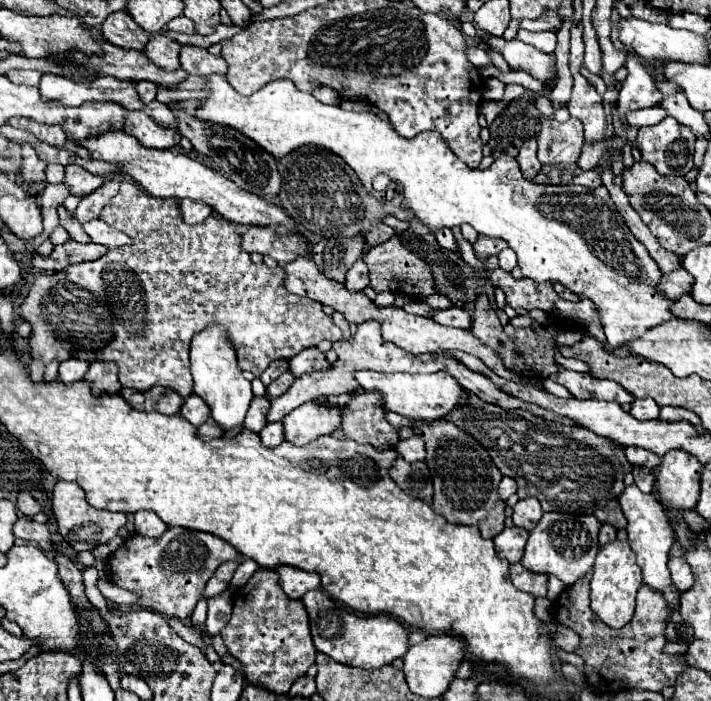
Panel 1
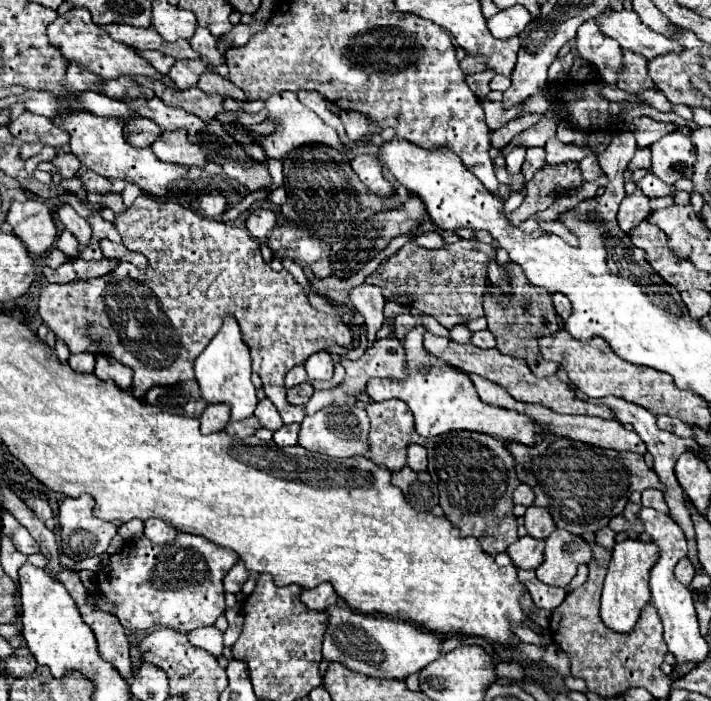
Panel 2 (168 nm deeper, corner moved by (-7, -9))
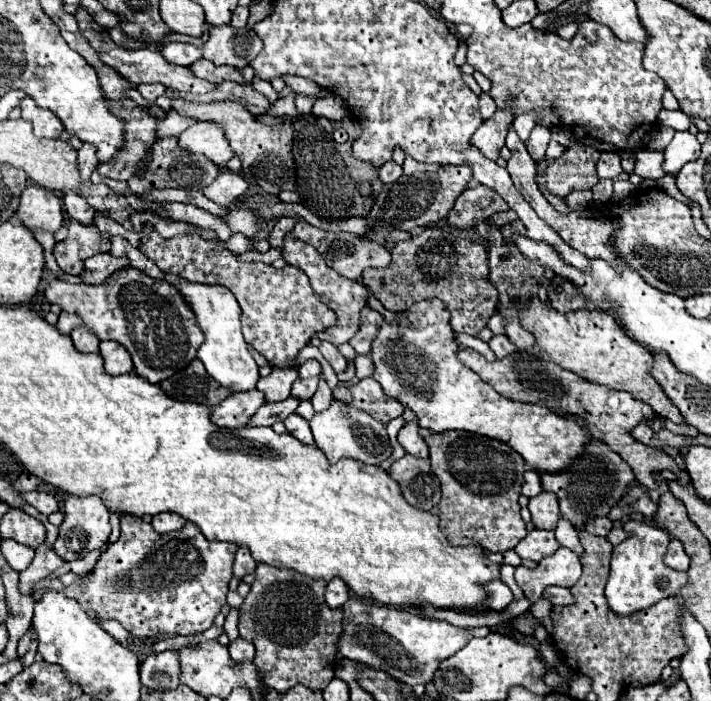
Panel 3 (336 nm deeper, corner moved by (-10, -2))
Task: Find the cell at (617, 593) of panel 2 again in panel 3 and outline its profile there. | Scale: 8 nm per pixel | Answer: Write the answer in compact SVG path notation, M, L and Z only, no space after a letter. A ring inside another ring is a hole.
M641 525L635 535L613 547L611 575L605 587L605 597L613 613L631 615L639 609L647 609L663 597L677 595L683 585L687 585L687 573L675 571L663 563L671 537L665 529Z

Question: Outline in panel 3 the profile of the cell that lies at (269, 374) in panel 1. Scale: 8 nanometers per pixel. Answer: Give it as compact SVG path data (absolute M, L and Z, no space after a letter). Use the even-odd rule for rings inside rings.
M309 359L303 365L299 365L297 371L299 371L299 377L301 379L307 379L307 377L313 377L313 375L319 375L321 373L321 365L319 365L319 361Z

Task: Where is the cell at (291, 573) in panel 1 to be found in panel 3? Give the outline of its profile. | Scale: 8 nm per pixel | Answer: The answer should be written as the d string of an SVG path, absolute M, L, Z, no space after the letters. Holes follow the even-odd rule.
M331 579L329 583L327 583L327 587L325 587L325 601L327 601L327 605L331 607L331 609L335 609L335 607L341 607L345 601L349 599L349 589L347 589L347 585L341 581L341 579Z

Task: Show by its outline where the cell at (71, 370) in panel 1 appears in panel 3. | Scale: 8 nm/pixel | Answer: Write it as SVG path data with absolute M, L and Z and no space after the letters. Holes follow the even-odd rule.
M85 327L73 329L71 341L79 353L97 353L99 351L99 339L91 331L87 331Z

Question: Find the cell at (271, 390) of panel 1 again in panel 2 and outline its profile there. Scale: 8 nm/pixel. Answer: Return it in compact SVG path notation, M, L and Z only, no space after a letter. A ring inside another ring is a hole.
M306 382L306 384L300 384L292 390L288 390L288 402L290 404L306 404L312 394L314 394L314 388L312 388L312 384Z

